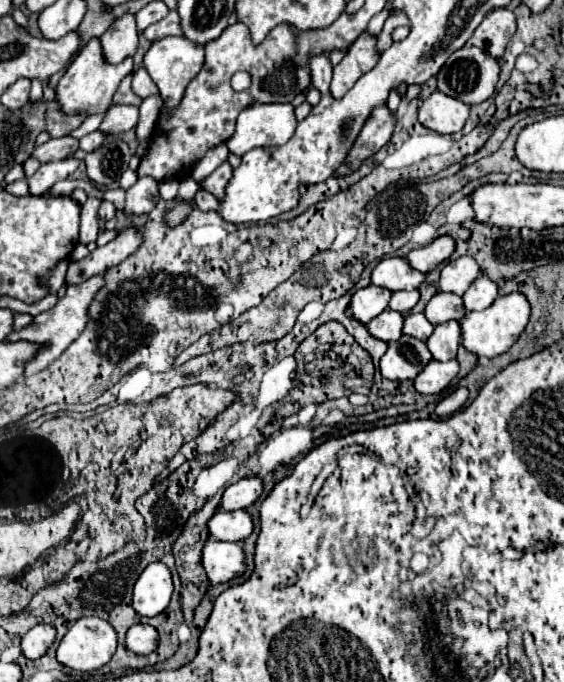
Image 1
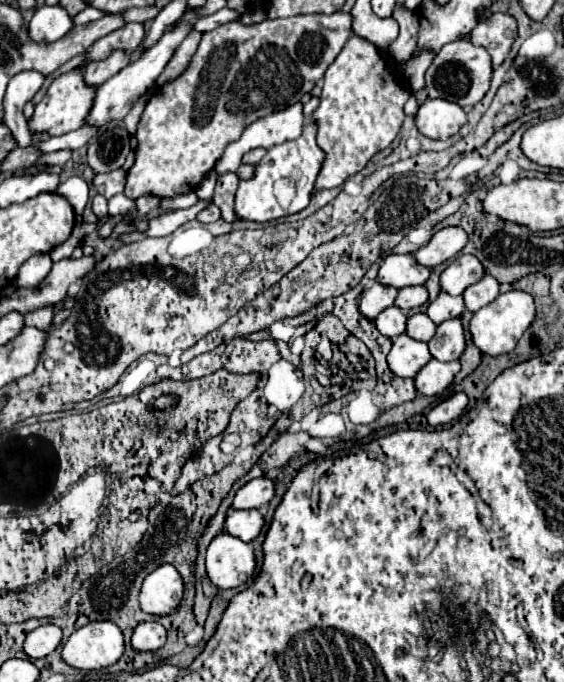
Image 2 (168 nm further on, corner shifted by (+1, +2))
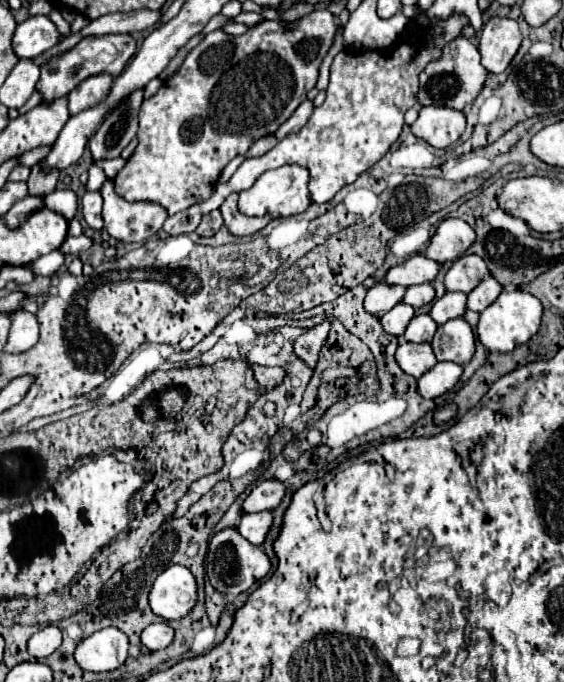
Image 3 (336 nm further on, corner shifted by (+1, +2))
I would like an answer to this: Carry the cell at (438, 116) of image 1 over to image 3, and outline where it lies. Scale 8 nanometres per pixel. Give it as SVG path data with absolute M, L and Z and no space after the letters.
M423 106L411 130L433 148L447 148L463 134L465 114L447 106Z

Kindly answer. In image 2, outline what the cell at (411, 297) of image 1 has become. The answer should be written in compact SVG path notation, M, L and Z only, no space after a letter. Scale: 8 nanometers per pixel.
M417 286L417 288L401 288L399 296L395 300L395 306L403 308L403 310L411 310L411 308L419 308L427 302L429 294L425 286Z

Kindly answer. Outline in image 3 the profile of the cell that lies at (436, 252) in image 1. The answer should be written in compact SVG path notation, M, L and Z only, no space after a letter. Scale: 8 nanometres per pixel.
M445 218L437 226L437 230L423 254L427 258L443 264L449 260L457 260L469 248L469 244L473 244L473 240L475 240L475 232L467 222L463 222L459 218Z

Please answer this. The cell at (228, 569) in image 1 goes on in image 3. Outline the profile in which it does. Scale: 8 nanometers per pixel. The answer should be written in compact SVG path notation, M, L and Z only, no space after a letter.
M225 528L217 532L207 550L207 578L211 586L227 596L239 596L241 592L249 590L257 580L261 580L271 568L269 558L259 546L249 544L235 528Z

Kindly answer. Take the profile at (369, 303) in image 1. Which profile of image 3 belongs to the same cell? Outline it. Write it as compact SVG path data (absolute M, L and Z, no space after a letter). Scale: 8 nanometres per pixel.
M381 280L373 288L367 290L365 310L373 316L383 316L387 310L391 310L393 306L397 306L403 300L403 294L405 294L405 288L391 286Z

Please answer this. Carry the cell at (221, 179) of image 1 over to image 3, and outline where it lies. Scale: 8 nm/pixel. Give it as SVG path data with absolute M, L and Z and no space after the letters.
M233 192L225 198L225 202L221 204L221 214L225 218L225 226L229 228L229 232L233 236L251 236L251 234L259 232L261 228L265 228L271 220L271 216L249 218L249 216L241 214L237 210L237 192Z

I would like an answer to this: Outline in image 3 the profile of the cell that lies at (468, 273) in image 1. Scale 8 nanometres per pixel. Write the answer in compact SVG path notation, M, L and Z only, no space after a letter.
M477 254L457 258L445 274L445 288L453 292L471 292L489 274L485 262Z

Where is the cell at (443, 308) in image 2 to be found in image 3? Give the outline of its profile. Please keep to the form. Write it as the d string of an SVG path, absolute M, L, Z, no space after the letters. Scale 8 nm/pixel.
M445 292L443 298L435 300L433 302L433 308L431 308L431 318L437 322L437 324L445 324L447 320L453 320L453 318L459 318L465 314L467 306L467 296L463 292Z

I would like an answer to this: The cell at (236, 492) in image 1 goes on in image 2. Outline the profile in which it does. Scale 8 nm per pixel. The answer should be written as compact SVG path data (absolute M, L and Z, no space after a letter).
M255 478L237 490L233 508L245 508L245 510L261 508L263 504L269 504L273 496L275 496L275 482L269 478Z

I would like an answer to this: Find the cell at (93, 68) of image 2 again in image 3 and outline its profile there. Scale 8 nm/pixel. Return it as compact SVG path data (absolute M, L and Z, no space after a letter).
M103 72L103 74L97 74L97 76L89 76L79 86L75 86L69 92L69 112L71 112L71 116L85 110L85 108L95 106L97 102L101 102L105 98L105 92L109 92L111 82L113 82L113 76Z

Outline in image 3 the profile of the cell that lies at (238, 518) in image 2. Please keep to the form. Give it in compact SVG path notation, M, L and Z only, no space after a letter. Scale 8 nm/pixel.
M267 510L255 512L255 514L243 514L241 522L237 524L237 530L245 540L259 546L265 540L265 536L271 528L271 522L273 522L273 514Z

